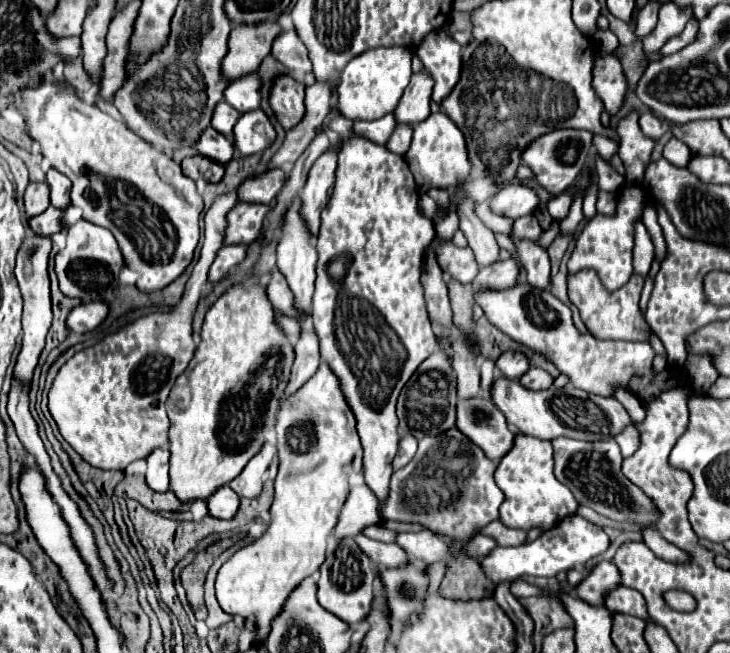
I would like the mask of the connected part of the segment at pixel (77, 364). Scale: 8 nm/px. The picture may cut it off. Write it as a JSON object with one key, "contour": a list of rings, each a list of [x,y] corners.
{"contour":[[[230,192],[218,196],[206,212],[206,240],[176,308],[138,316],[94,346],[76,352],[58,370],[48,392],[48,408],[62,438],[88,464],[102,470],[124,470],[130,462],[146,458],[160,444],[168,444],[170,420],[164,402],[196,350],[192,318],[200,302],[200,290],[206,284],[208,264],[222,248],[226,214],[236,202],[236,192]]]}

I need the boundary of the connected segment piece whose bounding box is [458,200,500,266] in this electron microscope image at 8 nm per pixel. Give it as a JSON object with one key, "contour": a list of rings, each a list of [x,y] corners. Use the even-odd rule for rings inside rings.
{"contour":[[[462,200],[458,206],[458,216],[460,216],[460,230],[468,238],[468,244],[476,256],[476,262],[480,266],[490,266],[498,262],[500,246],[496,244],[496,238],[492,230],[488,230],[474,214],[474,204],[470,200]]]}

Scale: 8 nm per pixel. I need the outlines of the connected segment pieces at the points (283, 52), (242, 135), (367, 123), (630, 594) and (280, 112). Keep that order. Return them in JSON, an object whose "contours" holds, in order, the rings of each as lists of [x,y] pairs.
{"contours":[[[[284,30],[272,42],[272,56],[282,62],[288,70],[300,70],[304,74],[312,72],[312,62],[308,60],[308,52],[300,42],[294,30]]],[[[262,110],[244,112],[234,126],[234,148],[242,156],[264,152],[276,138],[276,132]]],[[[388,114],[380,120],[356,120],[354,122],[356,132],[364,134],[365,138],[380,145],[386,144],[392,132],[394,132],[394,126],[396,126],[394,114]]],[[[620,586],[620,588],[612,590],[606,596],[604,606],[610,612],[624,612],[624,614],[634,614],[638,618],[646,618],[644,596],[638,590],[632,590],[632,588],[626,588],[626,586]]],[[[280,74],[270,86],[268,102],[282,128],[288,130],[304,116],[304,84],[288,74]]]]}

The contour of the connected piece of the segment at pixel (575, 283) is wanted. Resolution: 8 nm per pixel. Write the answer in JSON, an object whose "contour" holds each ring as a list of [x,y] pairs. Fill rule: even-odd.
{"contour":[[[582,270],[574,276],[568,276],[568,296],[570,302],[580,310],[580,316],[588,330],[600,338],[606,340],[646,340],[648,338],[648,324],[644,322],[638,302],[640,302],[640,292],[644,286],[642,276],[632,276],[628,284],[624,284],[620,290],[608,292],[596,272],[592,270]]]}

